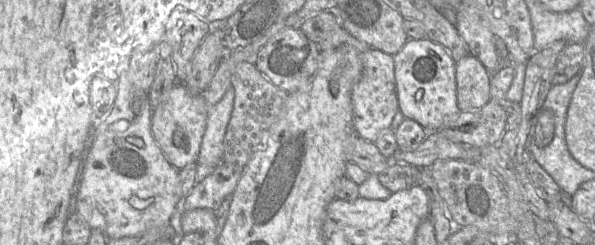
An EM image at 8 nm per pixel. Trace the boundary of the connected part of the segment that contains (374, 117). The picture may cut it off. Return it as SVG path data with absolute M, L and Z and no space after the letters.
M369 48L360 54L361 75L351 92L353 109L353 131L363 139L375 143L383 132L391 127L395 114L399 110L394 59L392 55Z

